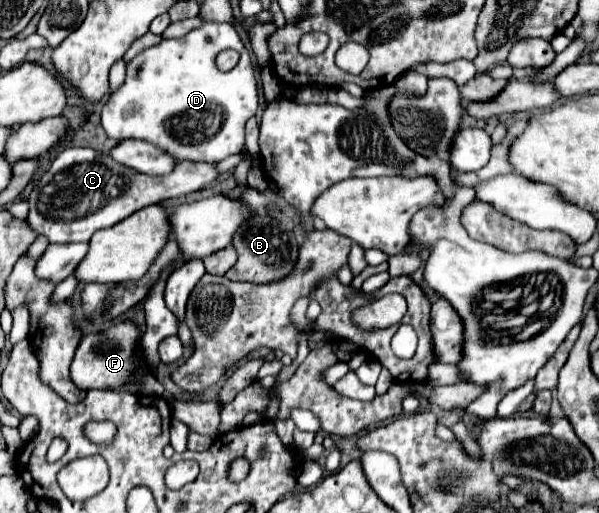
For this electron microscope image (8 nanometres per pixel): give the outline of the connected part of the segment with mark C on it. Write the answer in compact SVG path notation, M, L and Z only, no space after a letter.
M73 147L59 153L33 187L25 221L37 235L47 237L49 243L87 243L95 231L113 227L147 205L159 205L167 199L205 189L217 181L219 175L213 163L179 161L171 175L151 177L119 165L99 151Z

